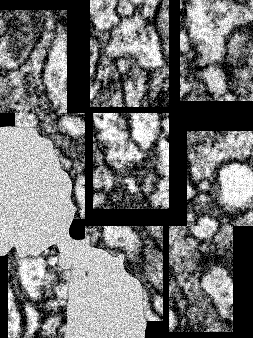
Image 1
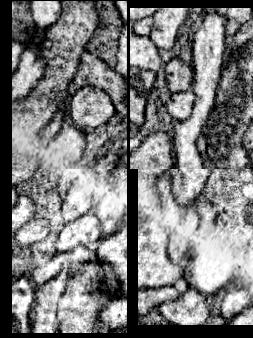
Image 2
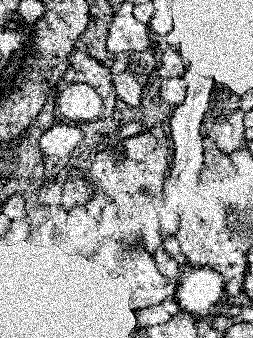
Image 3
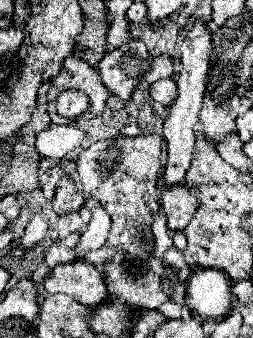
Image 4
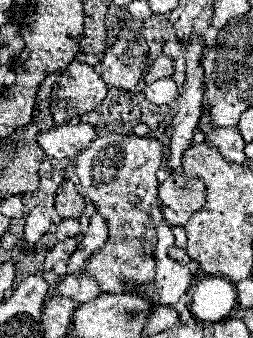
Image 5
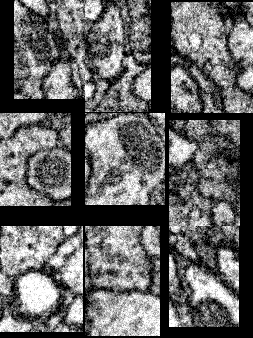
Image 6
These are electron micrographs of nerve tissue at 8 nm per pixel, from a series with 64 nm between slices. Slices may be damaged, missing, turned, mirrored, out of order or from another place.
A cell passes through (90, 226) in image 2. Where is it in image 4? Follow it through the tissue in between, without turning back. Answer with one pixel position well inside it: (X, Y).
(61, 251)

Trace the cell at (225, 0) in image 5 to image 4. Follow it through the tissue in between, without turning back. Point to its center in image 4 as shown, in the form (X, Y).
(228, 4)

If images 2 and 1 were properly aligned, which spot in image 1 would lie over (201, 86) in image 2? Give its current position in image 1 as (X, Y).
(154, 171)

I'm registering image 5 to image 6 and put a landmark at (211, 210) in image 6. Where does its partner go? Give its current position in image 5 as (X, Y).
(28, 203)

